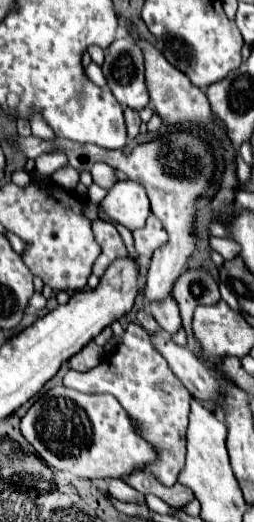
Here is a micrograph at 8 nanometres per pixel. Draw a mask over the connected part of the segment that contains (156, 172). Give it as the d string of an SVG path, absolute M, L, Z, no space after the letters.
M171 133L165 137L159 137L151 143L137 145L129 155L121 151L107 151L97 145L85 145L85 143L75 143L69 139L57 139L57 149L67 153L67 159L71 167L77 171L91 171L91 167L97 161L109 163L117 167L121 173L125 173L129 179L137 181L143 185L147 191L147 197L151 201L151 213L157 215L169 235L167 245L159 247L149 265L147 273L147 289L145 289L145 299L155 303L171 295L171 289L175 281L179 279L181 271L185 269L185 261L195 249L197 237L193 233L193 213L195 213L195 199L205 193L207 183L211 181L213 175L213 155L209 153L209 145L201 141L199 137L193 137L189 133Z

